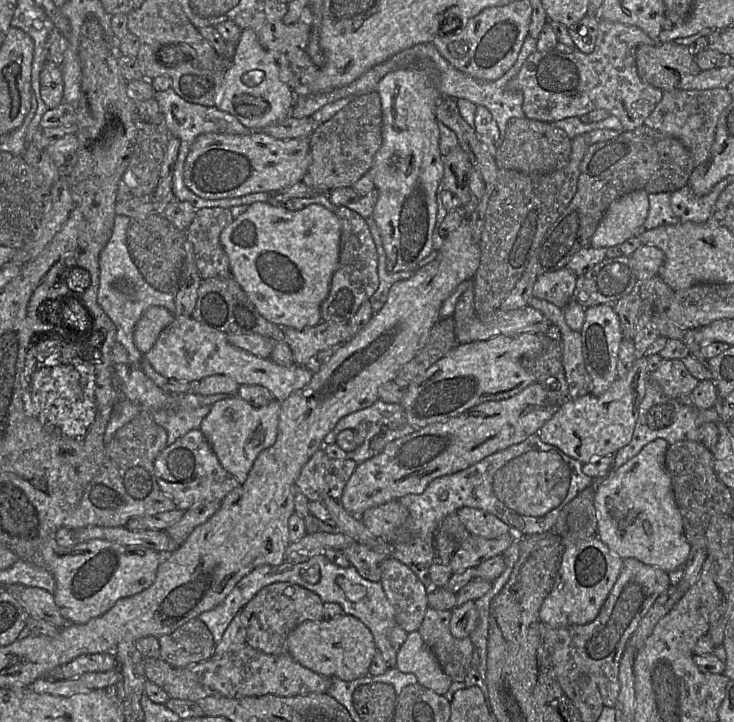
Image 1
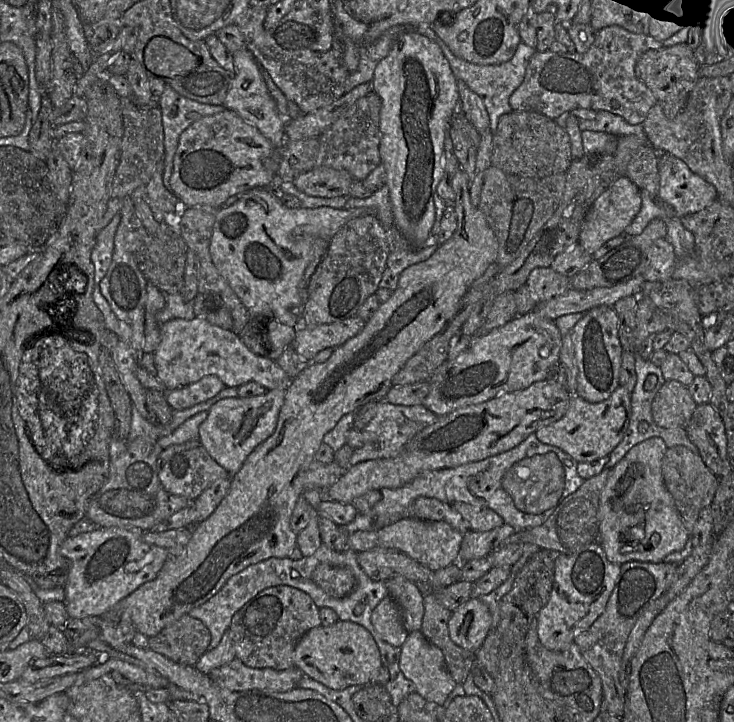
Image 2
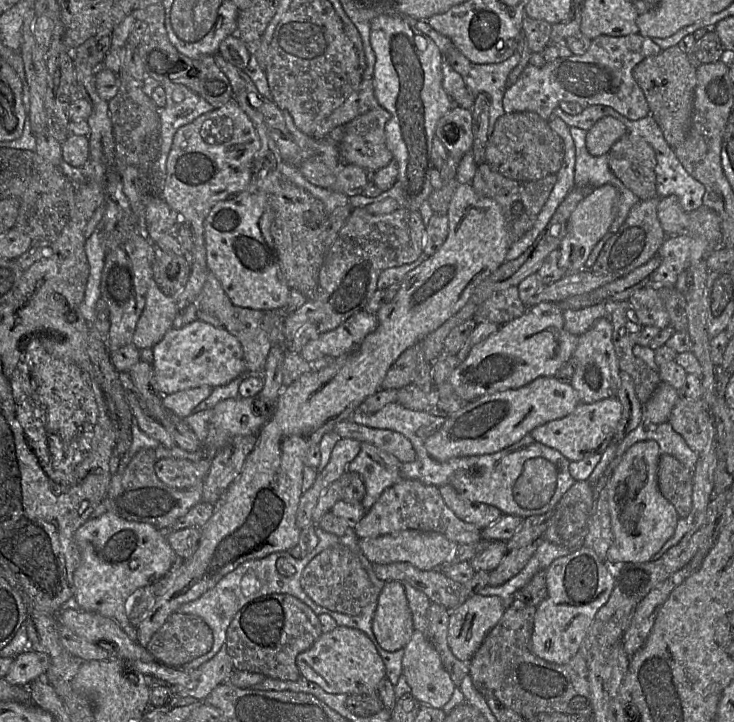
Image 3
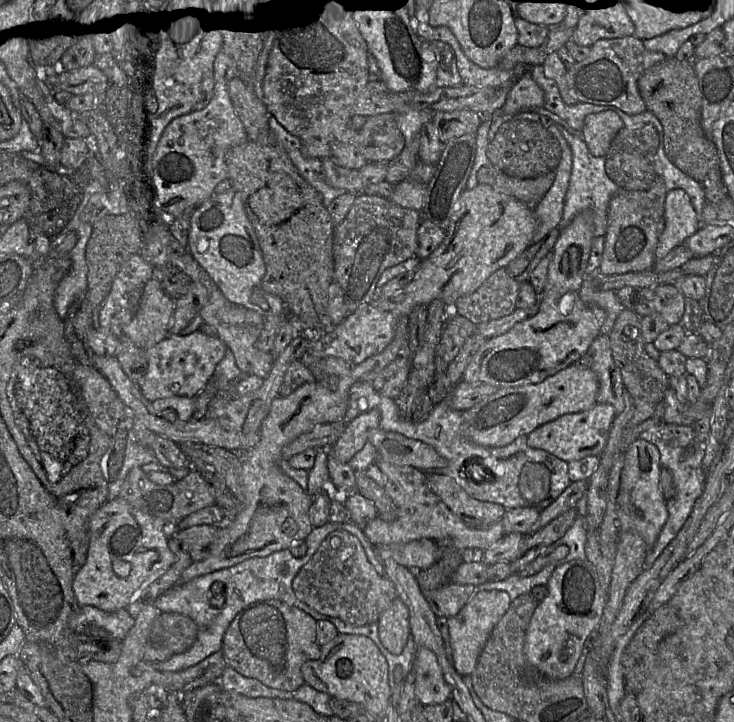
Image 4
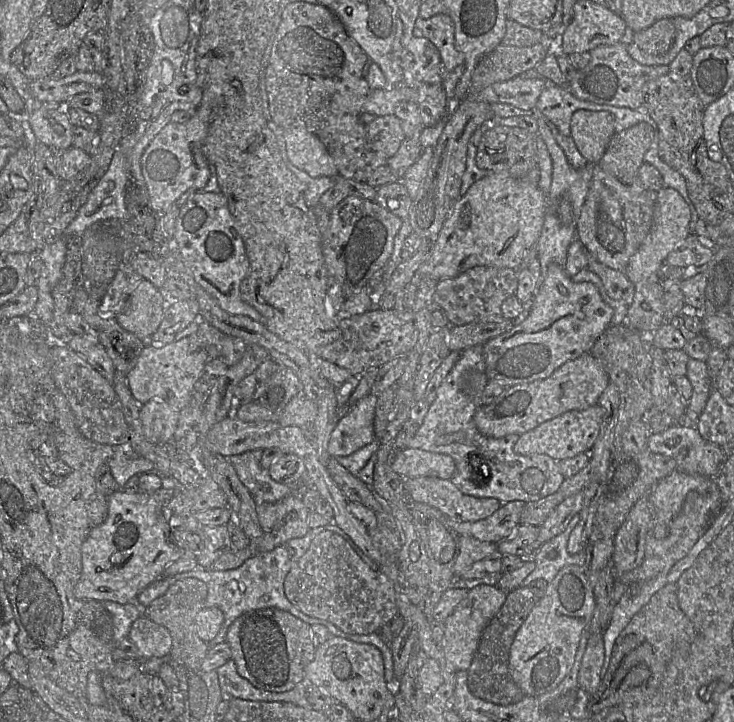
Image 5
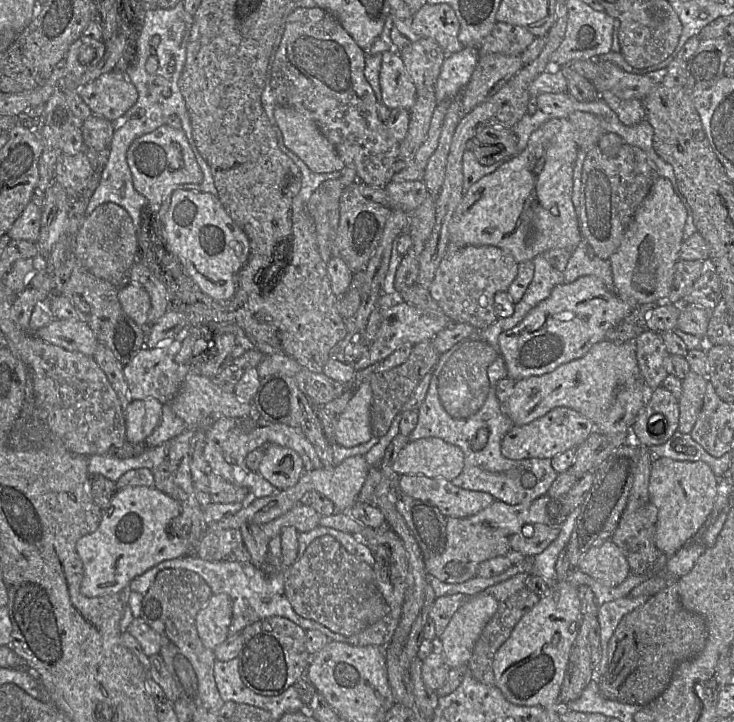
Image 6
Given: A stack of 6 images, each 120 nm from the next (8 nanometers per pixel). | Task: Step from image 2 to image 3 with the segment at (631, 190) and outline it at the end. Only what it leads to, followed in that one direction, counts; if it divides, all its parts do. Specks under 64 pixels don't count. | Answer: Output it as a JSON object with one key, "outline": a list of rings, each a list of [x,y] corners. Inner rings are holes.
{"outline":[[[605,184],[592,190],[572,212],[567,224],[567,233],[559,250],[558,264],[569,273],[578,272],[585,268],[588,257],[596,244],[607,234],[615,215],[615,204],[618,199],[617,189]]]}

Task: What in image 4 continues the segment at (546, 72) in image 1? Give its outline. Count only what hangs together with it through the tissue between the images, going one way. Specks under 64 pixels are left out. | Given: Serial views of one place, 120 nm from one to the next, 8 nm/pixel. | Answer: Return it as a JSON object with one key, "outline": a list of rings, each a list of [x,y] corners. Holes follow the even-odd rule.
{"outline":[[[634,35],[601,38],[591,46],[585,59],[567,68],[567,84],[579,102],[612,105],[627,114],[639,114],[647,107],[638,89],[638,79],[646,69],[666,59],[661,52],[647,50]],[[529,70],[512,84],[501,108],[504,115],[514,115],[525,108],[544,105],[544,91],[534,81]]]}

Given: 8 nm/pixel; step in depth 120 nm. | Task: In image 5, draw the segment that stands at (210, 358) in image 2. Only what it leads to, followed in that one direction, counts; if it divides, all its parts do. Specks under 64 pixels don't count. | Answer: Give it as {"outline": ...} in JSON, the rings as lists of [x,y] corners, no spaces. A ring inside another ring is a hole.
{"outline":[[[189,336],[162,347],[147,345],[136,366],[126,374],[129,388],[140,404],[150,400],[163,400],[181,411],[190,404],[194,385],[202,376],[209,360],[205,349],[193,345]]]}

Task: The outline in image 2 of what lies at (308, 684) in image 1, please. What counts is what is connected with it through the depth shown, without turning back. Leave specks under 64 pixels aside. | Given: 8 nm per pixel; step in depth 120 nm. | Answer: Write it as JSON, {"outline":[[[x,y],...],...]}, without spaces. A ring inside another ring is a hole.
{"outline":[[[240,659],[213,669],[208,677],[220,687],[230,691],[257,689],[260,691],[286,692],[297,688],[304,673],[293,666],[285,670],[252,668]]]}

